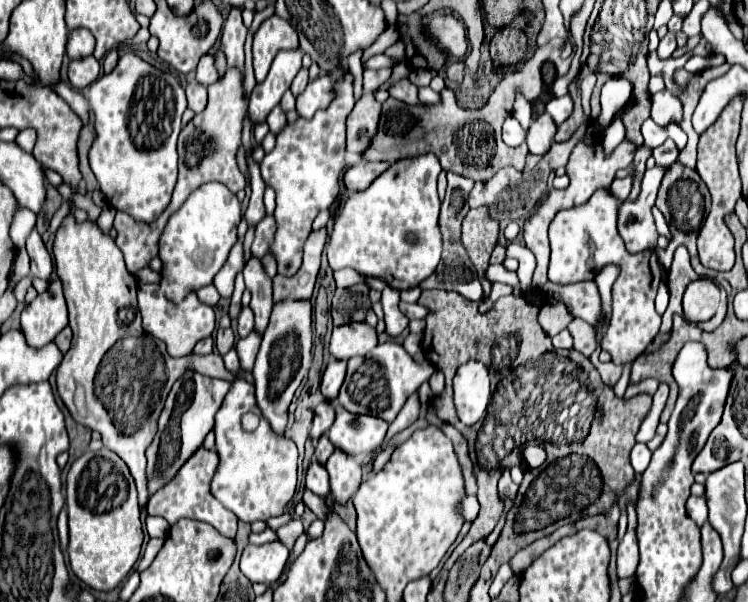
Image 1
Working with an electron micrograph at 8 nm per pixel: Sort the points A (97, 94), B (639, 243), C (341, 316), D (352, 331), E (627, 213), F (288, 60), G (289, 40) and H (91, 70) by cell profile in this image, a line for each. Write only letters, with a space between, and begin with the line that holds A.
A
B E
C
D
F
G
H

